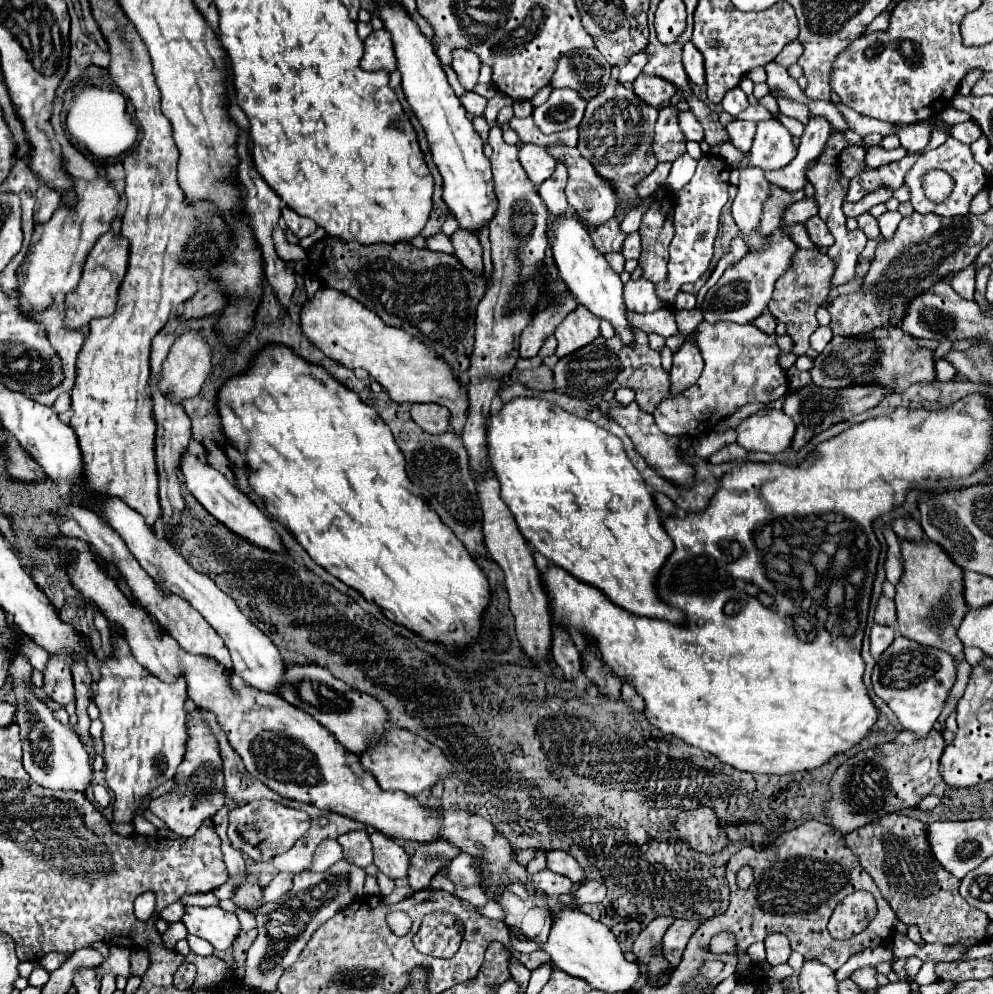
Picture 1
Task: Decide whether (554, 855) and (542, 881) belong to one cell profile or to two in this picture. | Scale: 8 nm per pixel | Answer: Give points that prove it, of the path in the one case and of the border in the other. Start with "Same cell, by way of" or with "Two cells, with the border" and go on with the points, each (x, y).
Two cells, with the border (547, 869), (551, 870), (551, 872), (556, 872), (557, 874), (567, 876), (567, 878), (569, 878), (569, 880), (571, 880), (571, 882), (574, 883)

